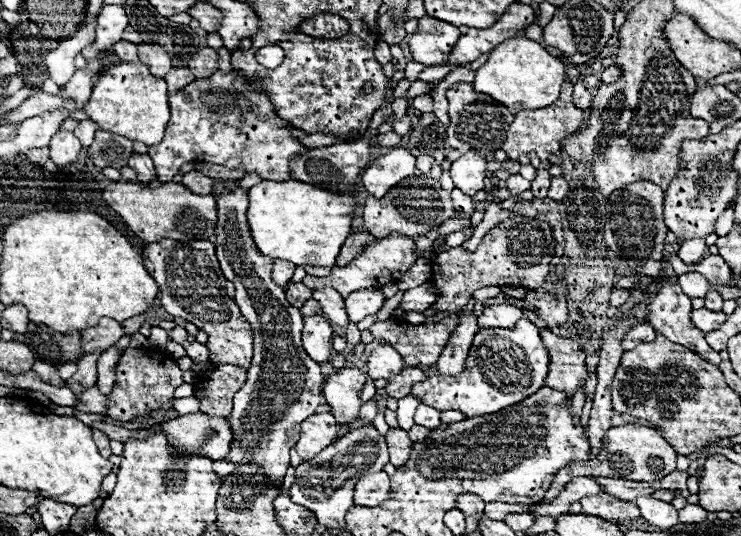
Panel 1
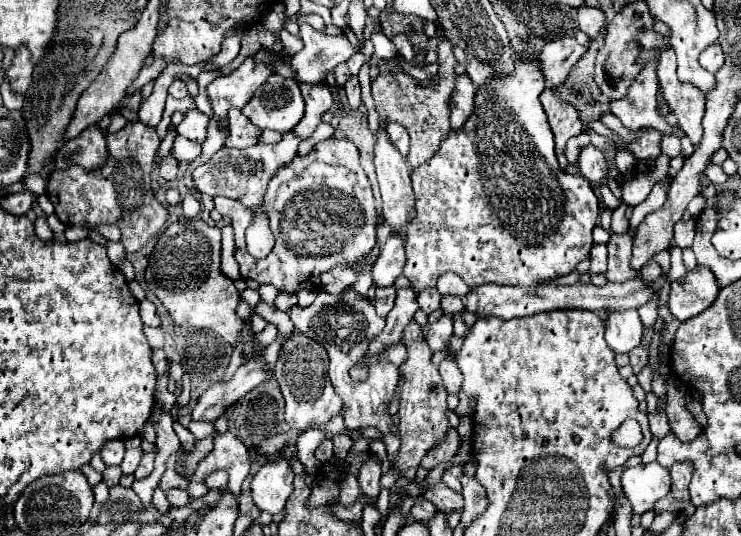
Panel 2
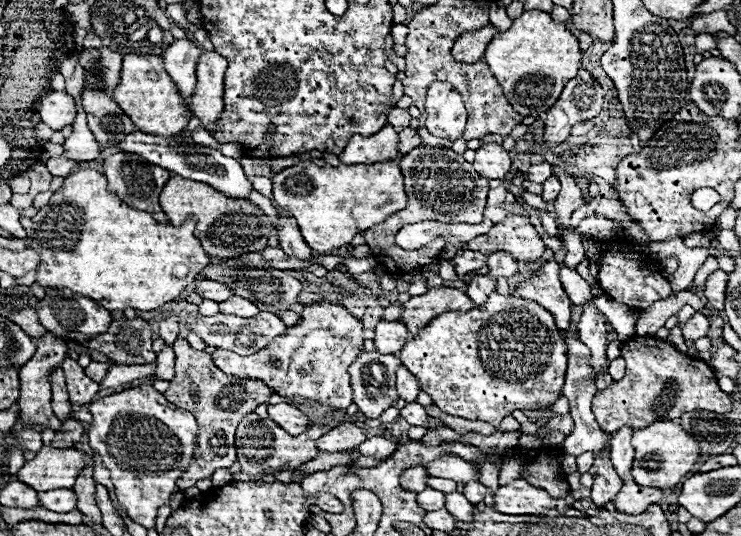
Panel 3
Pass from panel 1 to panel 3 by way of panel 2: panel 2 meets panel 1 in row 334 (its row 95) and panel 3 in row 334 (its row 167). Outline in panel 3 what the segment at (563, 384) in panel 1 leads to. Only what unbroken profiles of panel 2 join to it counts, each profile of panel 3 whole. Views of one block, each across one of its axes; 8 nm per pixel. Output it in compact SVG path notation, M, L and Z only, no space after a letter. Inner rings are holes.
M548 260L532 278L528 278L526 282L522 282L518 286L518 294L520 298L532 300L540 306L544 306L548 312L552 312L558 330L562 332L562 336L566 336L568 328L570 328L570 298L564 292L560 278L558 278L558 264L556 260Z

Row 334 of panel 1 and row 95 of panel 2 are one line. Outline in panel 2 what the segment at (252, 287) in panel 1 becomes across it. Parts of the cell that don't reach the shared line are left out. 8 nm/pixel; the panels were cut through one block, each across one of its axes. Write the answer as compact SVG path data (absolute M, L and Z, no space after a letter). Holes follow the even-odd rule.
M272 74L252 100L242 108L246 118L260 130L290 132L304 116L304 100L300 96L300 86L292 78Z

